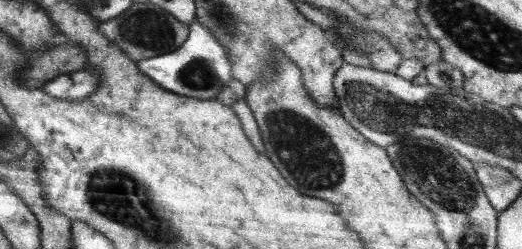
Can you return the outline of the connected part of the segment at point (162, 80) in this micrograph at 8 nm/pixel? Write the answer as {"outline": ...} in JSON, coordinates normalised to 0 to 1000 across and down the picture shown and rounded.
{"outline":[[[375,64],[364,100],[364,124],[358,165],[343,197],[272,237],[261,249],[262,281],[284,301],[301,341],[320,365],[358,394],[404,398],[418,382],[437,325],[446,321],[444,253],[437,241],[431,189],[421,181],[416,153],[379,88]]]}

